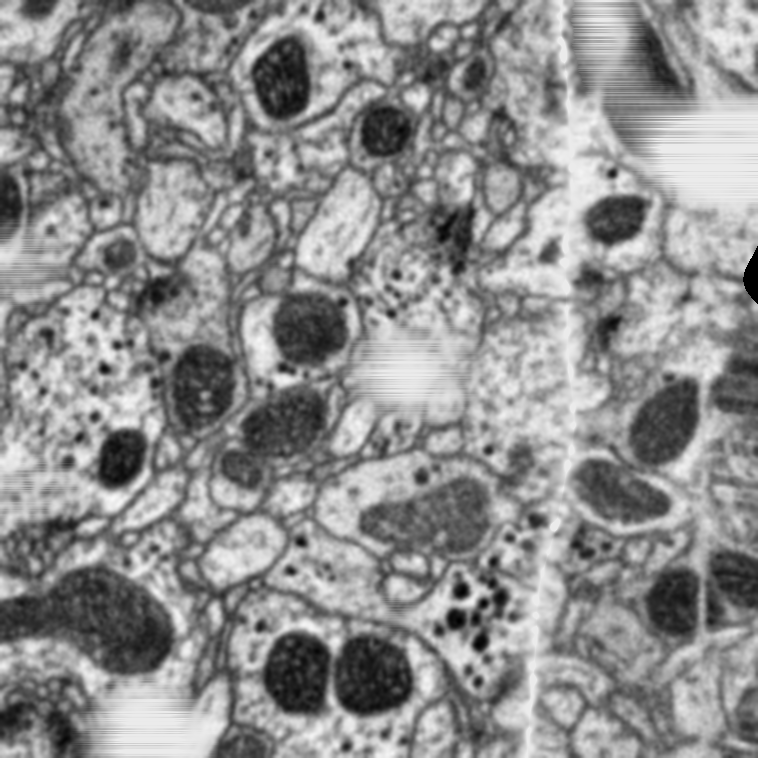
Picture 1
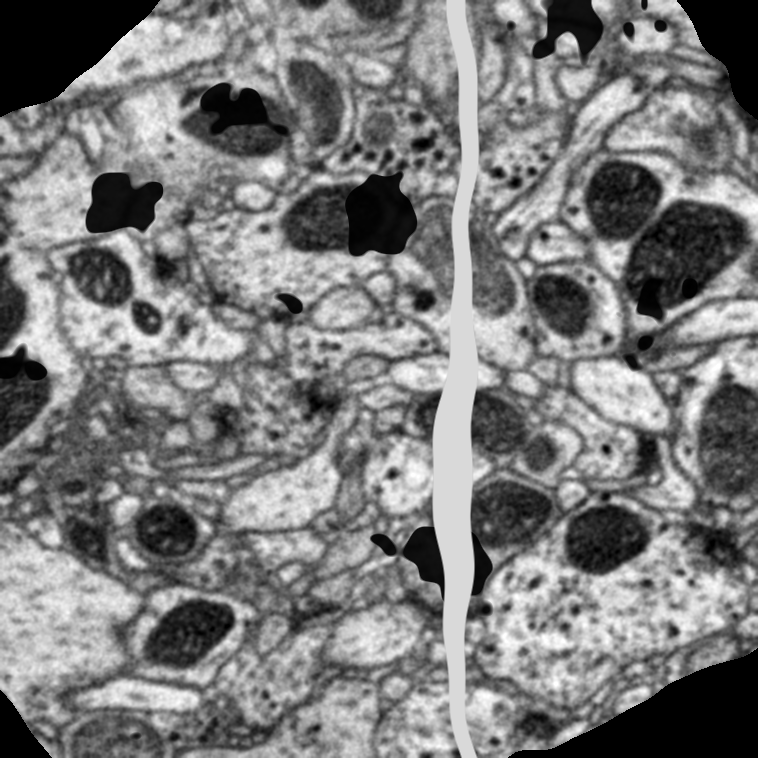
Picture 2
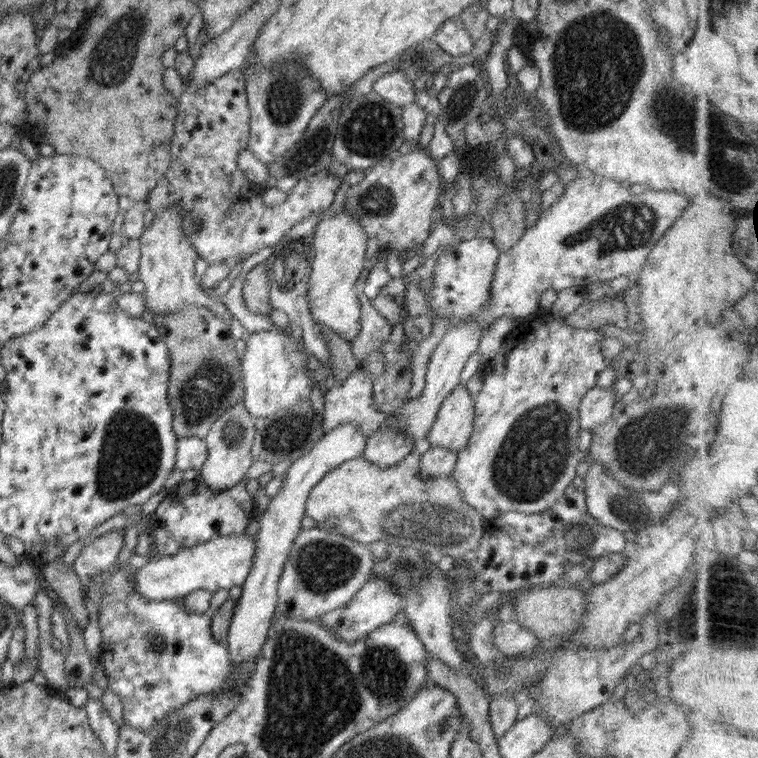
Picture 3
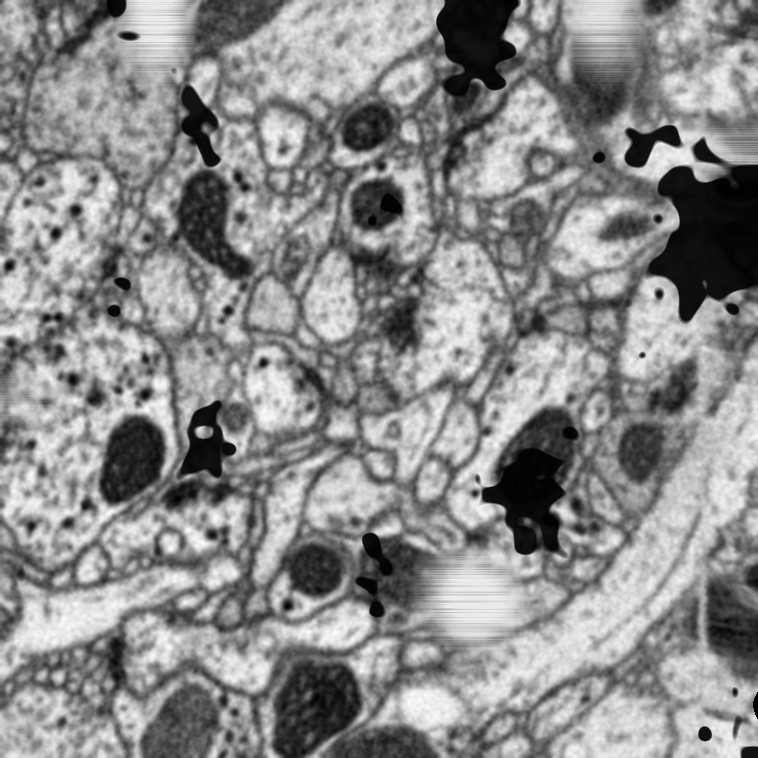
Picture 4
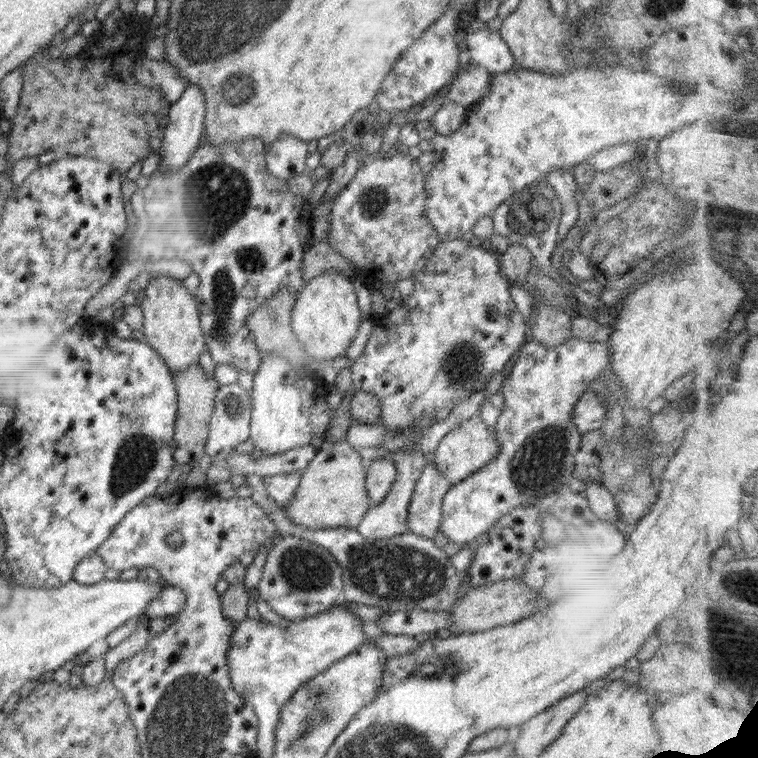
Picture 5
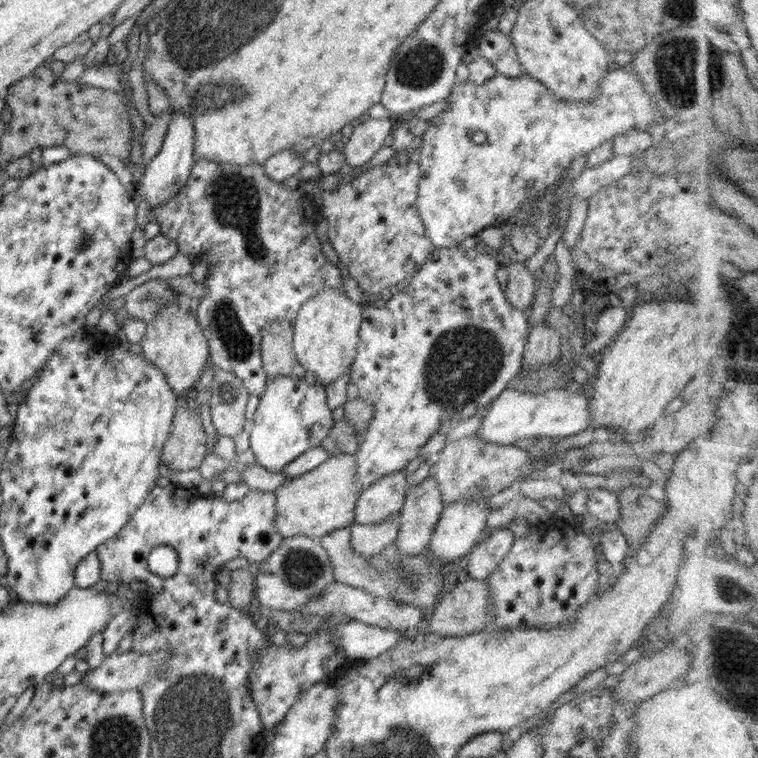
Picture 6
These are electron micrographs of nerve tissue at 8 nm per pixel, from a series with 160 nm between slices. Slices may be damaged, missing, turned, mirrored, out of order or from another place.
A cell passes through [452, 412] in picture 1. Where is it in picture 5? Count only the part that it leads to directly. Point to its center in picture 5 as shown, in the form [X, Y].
[470, 445]

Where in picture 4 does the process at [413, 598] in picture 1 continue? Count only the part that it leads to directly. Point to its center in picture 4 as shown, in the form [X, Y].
[245, 659]

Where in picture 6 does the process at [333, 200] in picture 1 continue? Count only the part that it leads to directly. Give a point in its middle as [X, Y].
[327, 329]

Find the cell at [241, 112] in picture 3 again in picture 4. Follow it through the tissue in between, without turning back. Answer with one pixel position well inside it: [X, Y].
[212, 200]

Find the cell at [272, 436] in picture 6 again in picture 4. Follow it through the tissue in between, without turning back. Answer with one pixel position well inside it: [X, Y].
[286, 401]

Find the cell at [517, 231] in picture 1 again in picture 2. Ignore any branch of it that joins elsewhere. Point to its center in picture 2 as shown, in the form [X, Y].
[194, 377]

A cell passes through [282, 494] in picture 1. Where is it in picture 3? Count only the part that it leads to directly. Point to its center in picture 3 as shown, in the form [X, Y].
[191, 515]

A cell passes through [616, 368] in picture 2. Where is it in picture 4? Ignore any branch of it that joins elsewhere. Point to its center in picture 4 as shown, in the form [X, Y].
[49, 621]

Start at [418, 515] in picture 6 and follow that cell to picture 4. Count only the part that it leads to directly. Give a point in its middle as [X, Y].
[434, 475]

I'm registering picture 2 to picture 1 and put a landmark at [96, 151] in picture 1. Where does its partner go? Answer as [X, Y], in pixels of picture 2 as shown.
[350, 747]

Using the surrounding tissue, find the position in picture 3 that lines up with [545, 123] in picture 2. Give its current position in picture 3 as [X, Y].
[489, 659]

